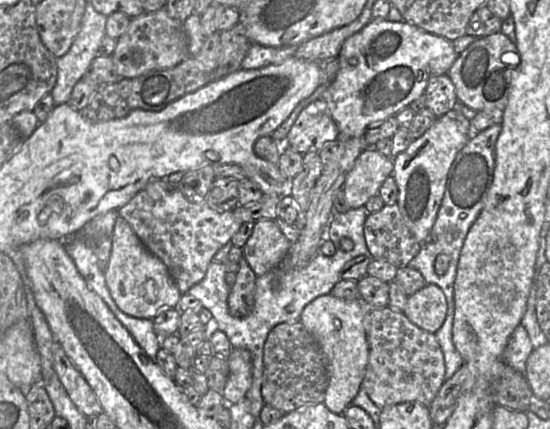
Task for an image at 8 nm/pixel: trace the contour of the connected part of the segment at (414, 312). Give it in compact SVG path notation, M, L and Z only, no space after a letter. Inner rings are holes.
M426 284L408 297L403 313L419 328L436 333L447 315L446 296L439 286Z

